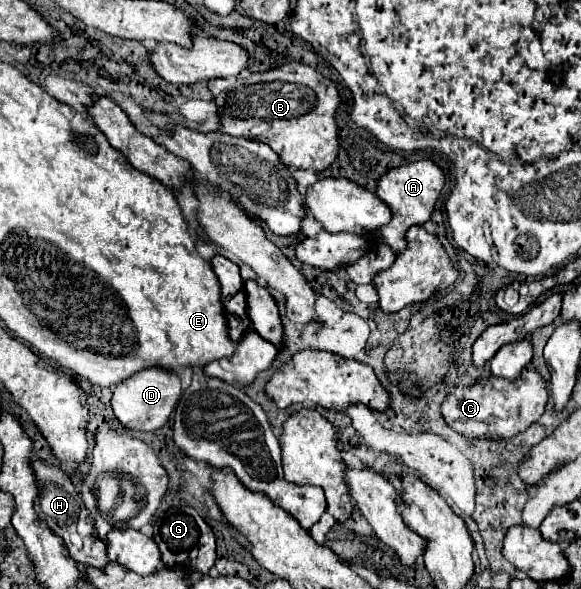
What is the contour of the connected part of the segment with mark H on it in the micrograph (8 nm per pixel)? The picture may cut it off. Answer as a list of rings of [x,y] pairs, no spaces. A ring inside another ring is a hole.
[[[32,460],[32,472],[36,474],[36,486],[40,492],[38,498],[34,500],[34,510],[36,510],[38,518],[42,518],[50,526],[50,530],[64,540],[64,544],[70,552],[70,558],[76,564],[82,564],[86,568],[90,568],[90,566],[104,568],[108,564],[106,544],[98,538],[94,520],[86,512],[84,502],[82,502],[80,494],[74,490],[68,474],[58,464],[46,462],[46,460]]]

